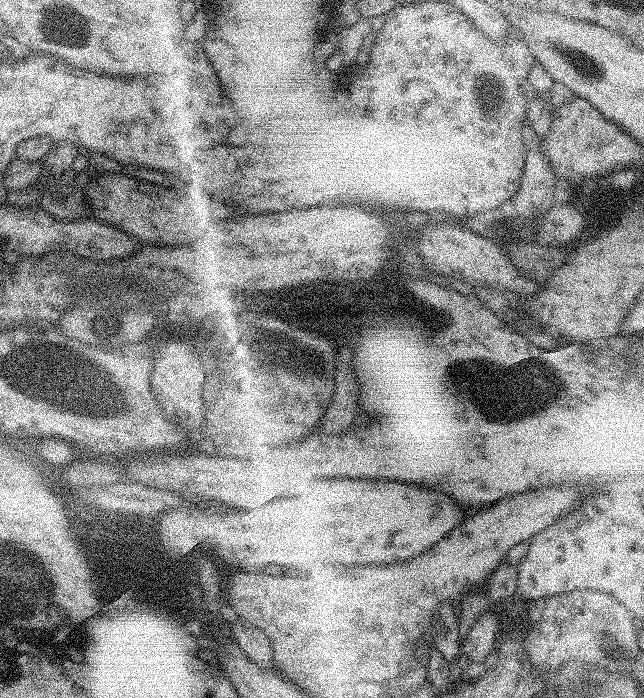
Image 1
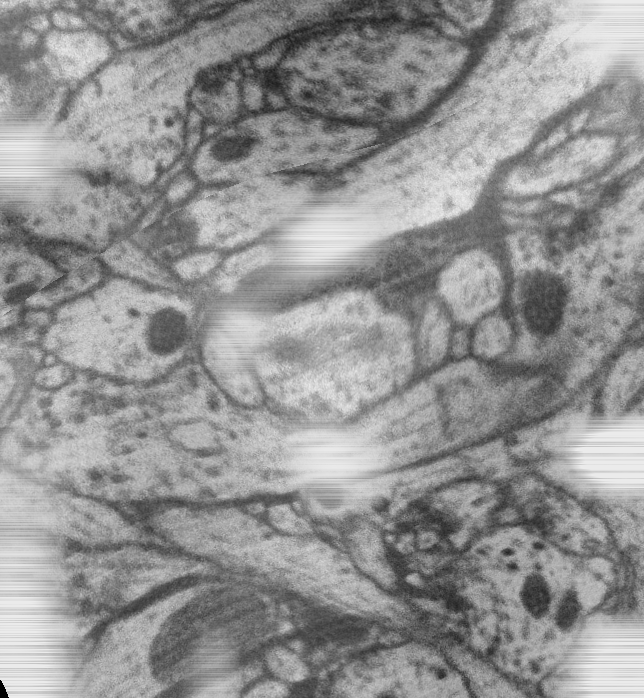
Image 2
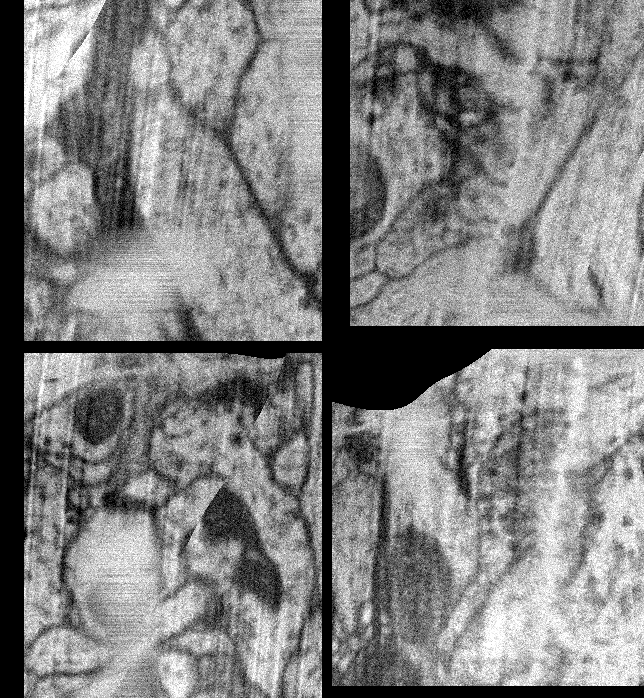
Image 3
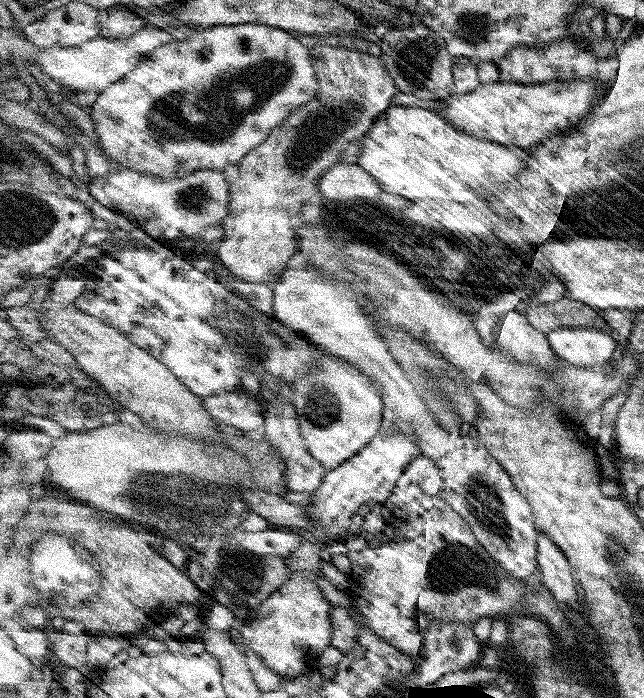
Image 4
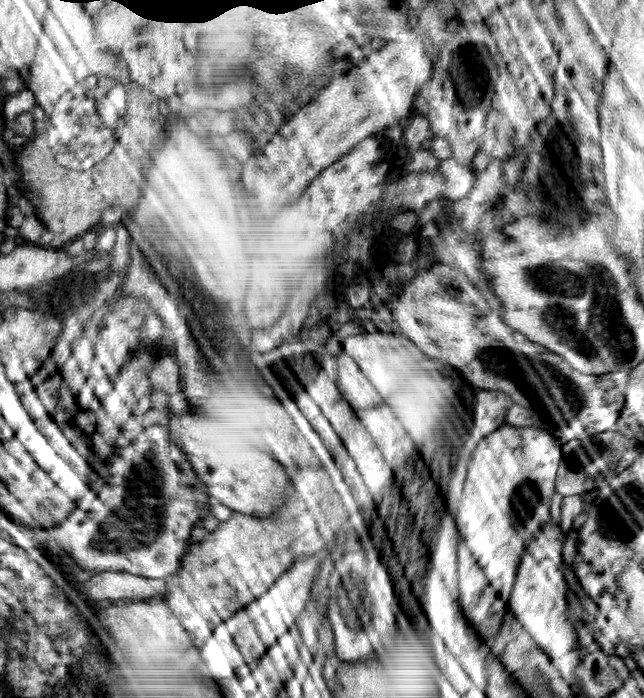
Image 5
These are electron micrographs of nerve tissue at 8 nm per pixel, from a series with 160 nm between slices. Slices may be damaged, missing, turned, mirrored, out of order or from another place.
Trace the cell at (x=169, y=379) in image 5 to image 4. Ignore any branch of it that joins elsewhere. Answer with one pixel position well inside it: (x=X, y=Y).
(x=304, y=474)

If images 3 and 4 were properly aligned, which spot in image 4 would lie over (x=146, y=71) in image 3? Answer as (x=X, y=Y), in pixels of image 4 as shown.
(x=421, y=212)

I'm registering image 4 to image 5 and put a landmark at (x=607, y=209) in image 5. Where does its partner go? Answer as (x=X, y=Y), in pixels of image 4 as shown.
(x=117, y=96)

